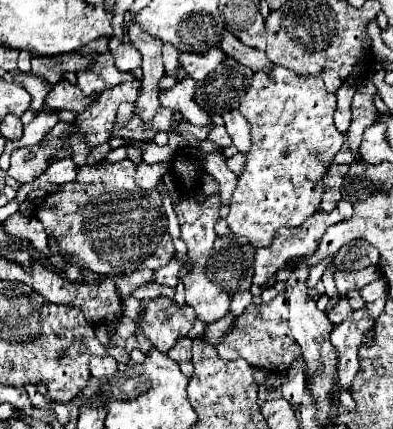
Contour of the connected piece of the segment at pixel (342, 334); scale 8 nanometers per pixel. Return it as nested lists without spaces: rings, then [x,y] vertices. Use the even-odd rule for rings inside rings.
[[[366,309],[354,311],[342,325],[334,327],[330,341],[338,349],[338,385],[350,387],[358,371],[358,347],[368,331],[372,331],[374,321],[368,317]]]

